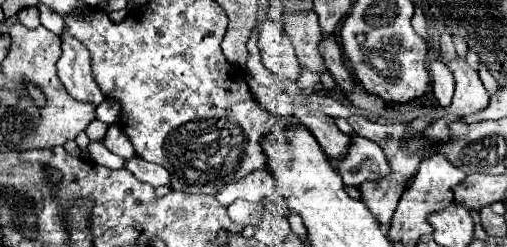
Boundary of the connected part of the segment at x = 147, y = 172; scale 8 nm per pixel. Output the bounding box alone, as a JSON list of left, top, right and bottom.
[127,157,171,187]

